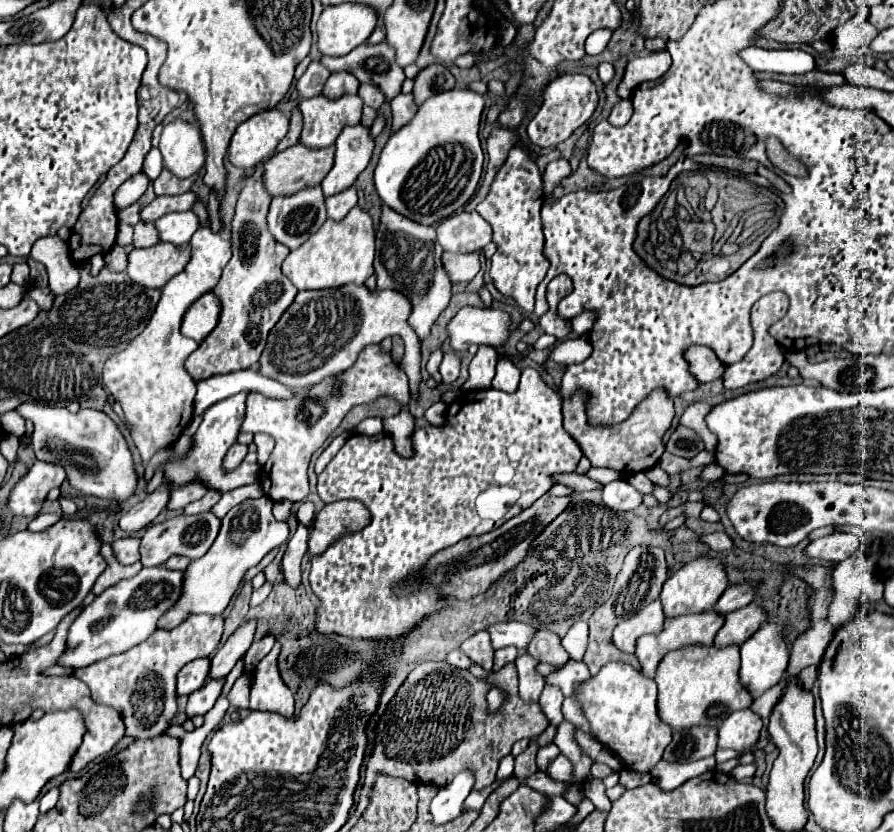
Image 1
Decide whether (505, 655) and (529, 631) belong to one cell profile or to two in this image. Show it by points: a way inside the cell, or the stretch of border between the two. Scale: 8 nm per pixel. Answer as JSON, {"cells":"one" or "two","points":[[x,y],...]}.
{"cells":"two","points":[[495,650],[499,650],[508,646],[513,646],[519,650],[519,653]]}

